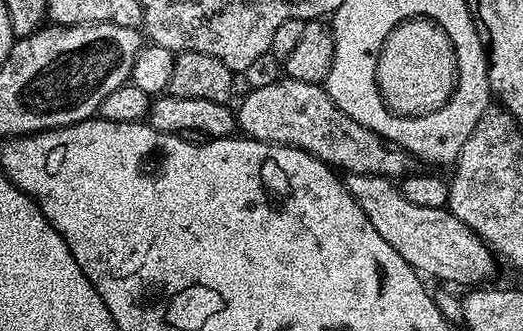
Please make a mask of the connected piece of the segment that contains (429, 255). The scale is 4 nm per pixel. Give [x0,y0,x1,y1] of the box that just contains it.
[345,173,497,287]

